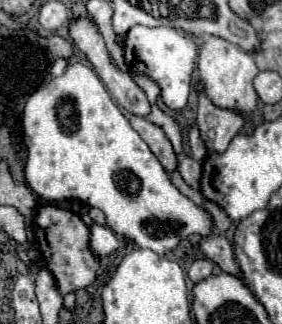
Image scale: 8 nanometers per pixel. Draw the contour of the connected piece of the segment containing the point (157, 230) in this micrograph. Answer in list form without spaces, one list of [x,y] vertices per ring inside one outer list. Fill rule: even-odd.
[[[69,64],[63,76],[53,78],[47,86],[29,96],[23,110],[23,140],[29,154],[25,164],[25,180],[39,198],[45,202],[79,198],[81,202],[99,208],[107,218],[107,226],[139,248],[149,248],[163,256],[179,244],[179,238],[185,240],[193,234],[205,238],[205,234],[213,234],[215,230],[211,214],[173,186],[169,174],[157,162],[157,158],[153,158],[149,146],[119,112],[95,70],[85,64]],[[65,100],[71,100],[77,112],[77,128],[73,132],[63,132],[57,122],[57,106]]]

